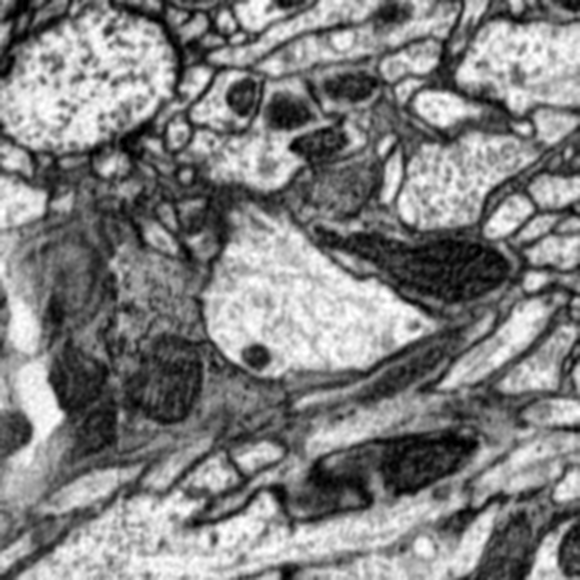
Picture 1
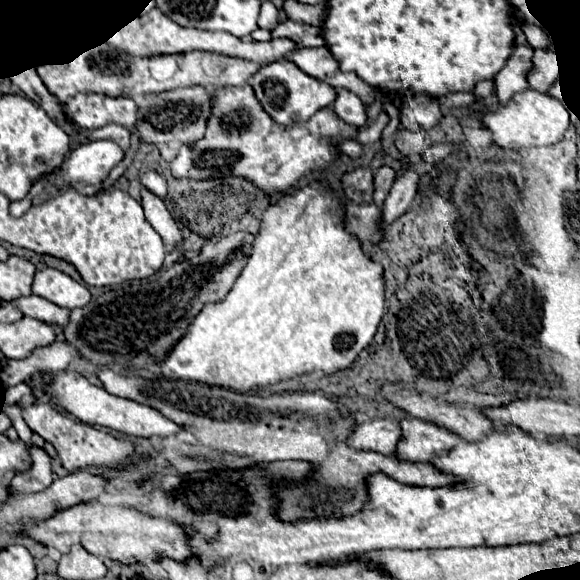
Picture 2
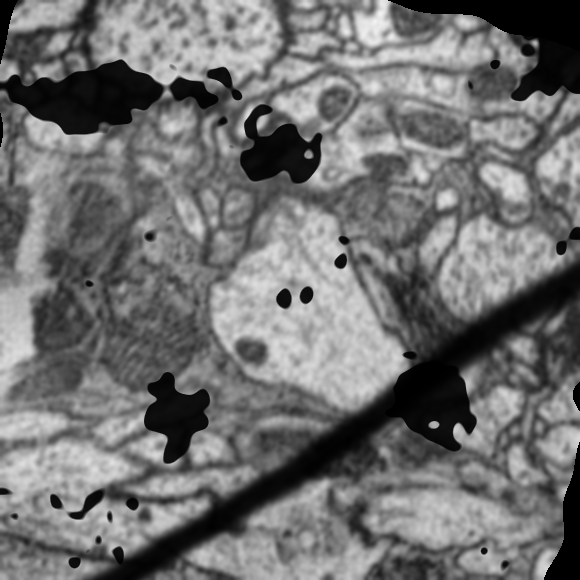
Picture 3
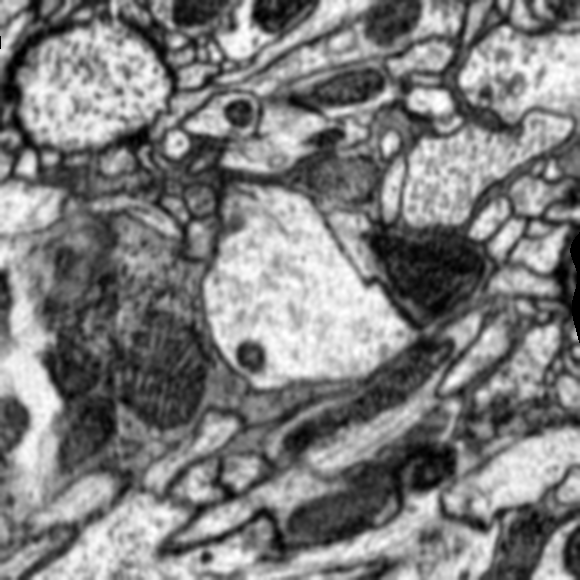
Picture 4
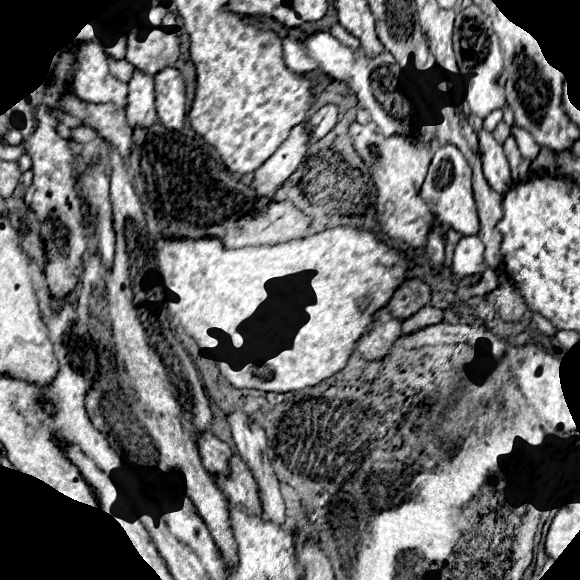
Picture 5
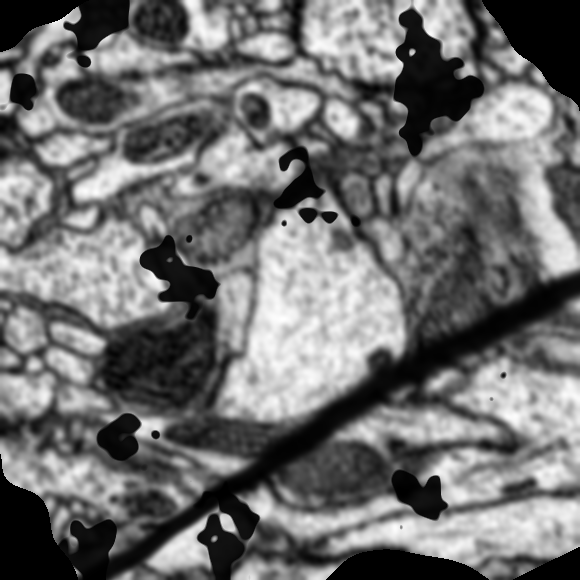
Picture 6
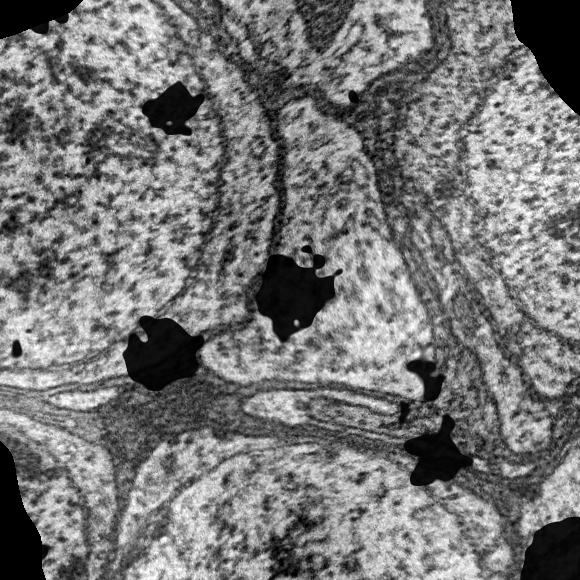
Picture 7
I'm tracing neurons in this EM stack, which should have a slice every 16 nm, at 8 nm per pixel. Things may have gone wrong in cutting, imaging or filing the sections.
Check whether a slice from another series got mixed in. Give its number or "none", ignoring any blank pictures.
7

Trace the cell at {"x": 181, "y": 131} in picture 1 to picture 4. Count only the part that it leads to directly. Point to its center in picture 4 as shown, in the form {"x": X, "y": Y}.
{"x": 174, "y": 148}

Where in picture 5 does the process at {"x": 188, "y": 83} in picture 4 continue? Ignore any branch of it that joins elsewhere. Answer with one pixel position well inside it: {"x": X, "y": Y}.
{"x": 495, "y": 169}

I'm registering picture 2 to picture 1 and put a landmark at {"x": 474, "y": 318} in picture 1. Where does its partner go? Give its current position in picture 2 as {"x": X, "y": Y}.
{"x": 123, "y": 374}

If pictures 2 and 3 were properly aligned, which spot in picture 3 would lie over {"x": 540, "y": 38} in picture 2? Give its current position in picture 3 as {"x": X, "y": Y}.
{"x": 56, "y": 43}

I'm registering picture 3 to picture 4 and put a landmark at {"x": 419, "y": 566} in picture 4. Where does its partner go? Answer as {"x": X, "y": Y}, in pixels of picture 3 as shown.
{"x": 279, "y": 547}

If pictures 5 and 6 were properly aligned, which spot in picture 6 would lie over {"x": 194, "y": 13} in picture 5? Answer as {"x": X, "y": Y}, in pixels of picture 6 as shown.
{"x": 6, "y": 279}

